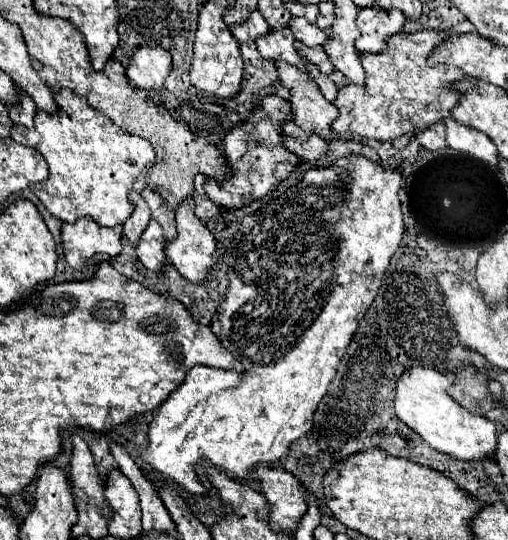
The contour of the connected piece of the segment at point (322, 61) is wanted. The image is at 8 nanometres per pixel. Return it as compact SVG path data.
M295 42L295 48L297 48L297 52L299 52L307 62L315 64L323 74L331 76L331 74L335 72L335 66L329 62L329 56L327 56L327 52L323 50L323 46L319 46L319 48L309 48L309 46L305 46L303 42Z

